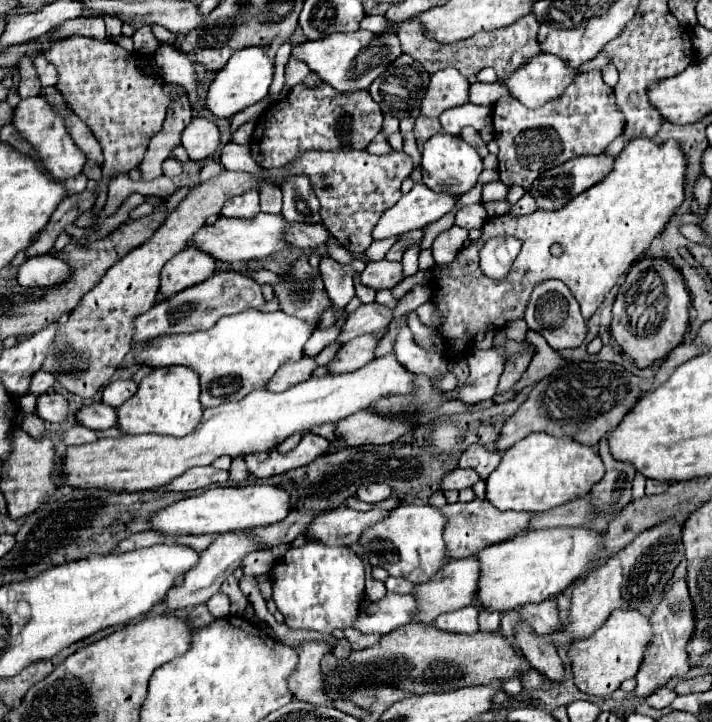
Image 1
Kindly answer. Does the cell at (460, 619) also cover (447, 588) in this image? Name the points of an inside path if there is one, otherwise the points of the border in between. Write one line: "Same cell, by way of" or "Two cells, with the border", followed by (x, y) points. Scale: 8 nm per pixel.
Two cells, with the border (432, 624), (436, 617), (441, 614), (454, 612), (455, 610), (465, 608), (465, 606), (476, 604)

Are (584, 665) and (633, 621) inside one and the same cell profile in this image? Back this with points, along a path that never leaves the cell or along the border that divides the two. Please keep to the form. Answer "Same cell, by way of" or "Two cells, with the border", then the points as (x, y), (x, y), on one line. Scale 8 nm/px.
Same cell, by way of (608, 641)

